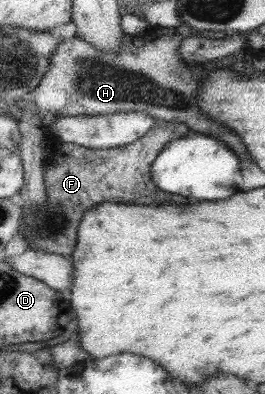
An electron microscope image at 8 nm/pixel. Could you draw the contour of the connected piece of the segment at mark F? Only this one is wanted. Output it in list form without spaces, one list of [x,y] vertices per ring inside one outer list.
[[[169,120],[159,121],[135,142],[111,149],[87,149],[71,143],[60,143],[51,154],[43,159],[43,186],[47,194],[41,212],[24,212],[23,225],[18,234],[27,247],[45,250],[65,257],[71,255],[77,241],[77,226],[83,213],[101,203],[135,203],[135,205],[183,205],[183,197],[167,195],[159,191],[150,179],[150,166],[165,144],[183,137],[183,125]]]

